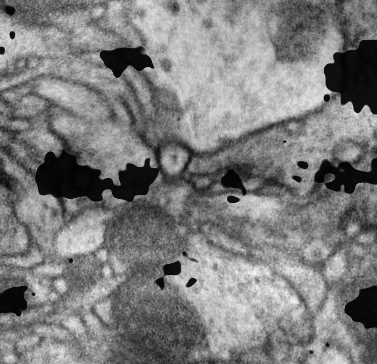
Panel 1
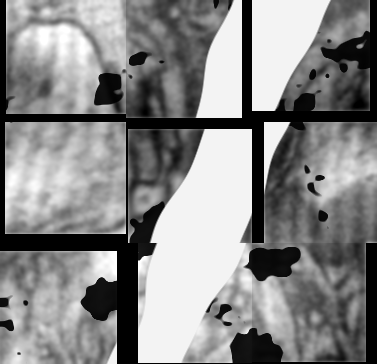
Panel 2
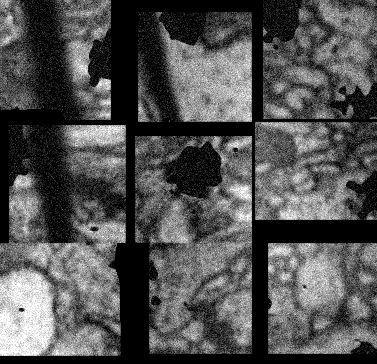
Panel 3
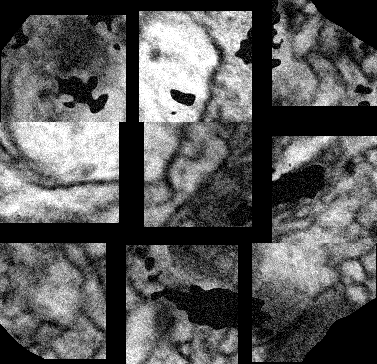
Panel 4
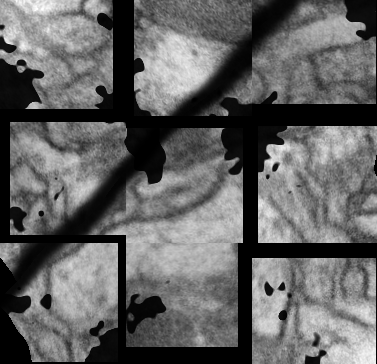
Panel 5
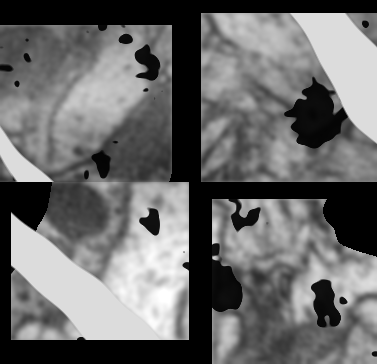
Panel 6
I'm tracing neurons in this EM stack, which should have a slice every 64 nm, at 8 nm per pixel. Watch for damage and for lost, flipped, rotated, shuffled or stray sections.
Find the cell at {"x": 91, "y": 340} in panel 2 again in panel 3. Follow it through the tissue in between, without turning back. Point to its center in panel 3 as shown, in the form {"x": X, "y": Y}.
{"x": 298, "y": 98}

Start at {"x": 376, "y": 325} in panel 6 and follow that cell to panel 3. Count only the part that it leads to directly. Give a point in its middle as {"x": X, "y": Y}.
{"x": 170, "y": 232}

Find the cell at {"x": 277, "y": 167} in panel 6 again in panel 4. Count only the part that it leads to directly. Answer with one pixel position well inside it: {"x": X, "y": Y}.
{"x": 59, "y": 296}

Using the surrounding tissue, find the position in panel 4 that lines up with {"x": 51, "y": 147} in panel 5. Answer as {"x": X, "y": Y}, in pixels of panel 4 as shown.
{"x": 376, "y": 146}

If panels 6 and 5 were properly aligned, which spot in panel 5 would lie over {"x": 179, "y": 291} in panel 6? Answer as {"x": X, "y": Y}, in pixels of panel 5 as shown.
{"x": 170, "y": 220}

